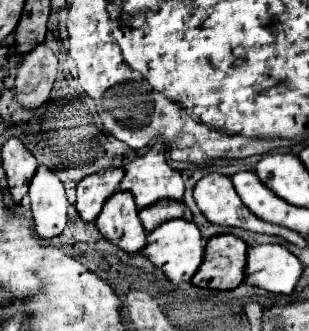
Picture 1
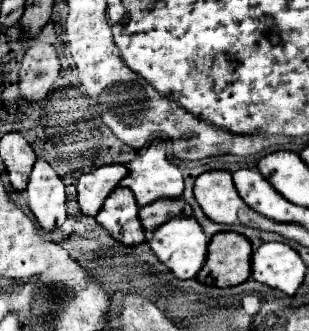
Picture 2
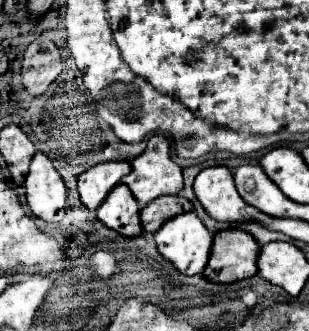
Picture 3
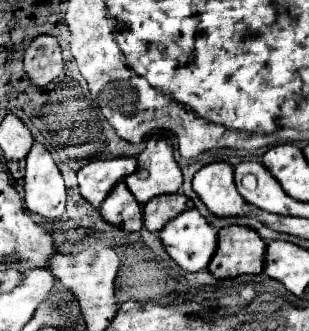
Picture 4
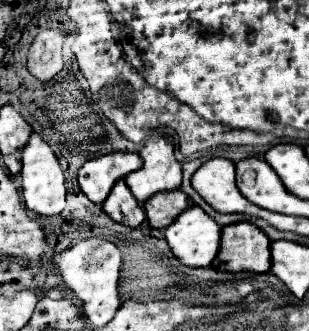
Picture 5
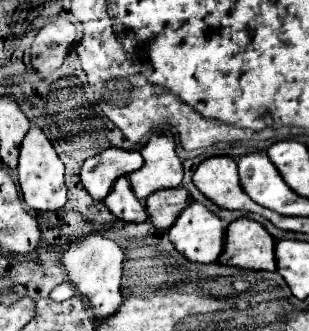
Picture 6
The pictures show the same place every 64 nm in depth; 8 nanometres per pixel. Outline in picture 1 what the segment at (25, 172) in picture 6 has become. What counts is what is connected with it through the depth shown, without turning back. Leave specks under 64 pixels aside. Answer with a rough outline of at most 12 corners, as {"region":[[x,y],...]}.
{"region":[[38,166],[28,196],[36,234],[66,226],[68,200],[54,170]]}

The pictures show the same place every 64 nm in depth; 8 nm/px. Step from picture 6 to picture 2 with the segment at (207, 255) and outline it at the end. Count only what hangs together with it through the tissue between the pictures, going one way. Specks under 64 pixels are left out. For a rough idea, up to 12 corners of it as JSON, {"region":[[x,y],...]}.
{"region":[[194,216],[148,236],[154,254],[182,280],[194,278],[210,238]]}

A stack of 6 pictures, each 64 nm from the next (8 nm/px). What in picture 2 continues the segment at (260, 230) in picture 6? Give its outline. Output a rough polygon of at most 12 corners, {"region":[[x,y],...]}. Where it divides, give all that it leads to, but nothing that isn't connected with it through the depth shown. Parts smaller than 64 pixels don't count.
{"region":[[238,232],[212,236],[198,280],[236,286],[252,274],[252,244]]}

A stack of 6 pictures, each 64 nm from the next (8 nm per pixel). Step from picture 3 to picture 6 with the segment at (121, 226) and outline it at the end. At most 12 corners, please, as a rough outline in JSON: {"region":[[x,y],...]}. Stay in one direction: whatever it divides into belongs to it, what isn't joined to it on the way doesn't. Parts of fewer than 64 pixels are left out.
{"region":[[120,176],[104,204],[124,222],[146,222],[146,208]]}

